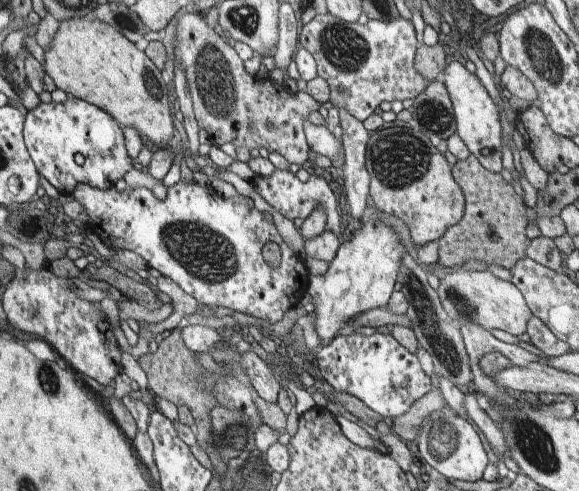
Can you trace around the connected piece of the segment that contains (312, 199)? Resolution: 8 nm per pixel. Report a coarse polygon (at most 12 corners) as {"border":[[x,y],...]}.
{"border":[[277,168],[251,184],[292,221],[322,205],[326,229],[342,239],[350,224],[337,188],[313,174],[304,183]]}

